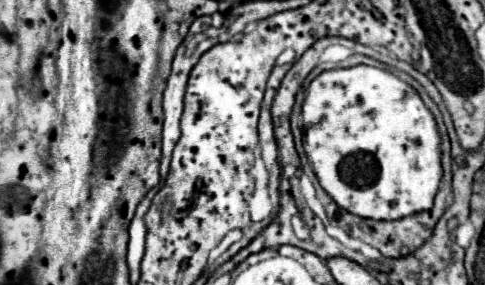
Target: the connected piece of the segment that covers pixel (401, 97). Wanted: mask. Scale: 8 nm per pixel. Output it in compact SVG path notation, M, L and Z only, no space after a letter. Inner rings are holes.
M364 64L322 72L306 90L302 120L304 152L320 186L340 208L374 220L398 220L432 208L442 178L436 122L418 92L392 72Z

